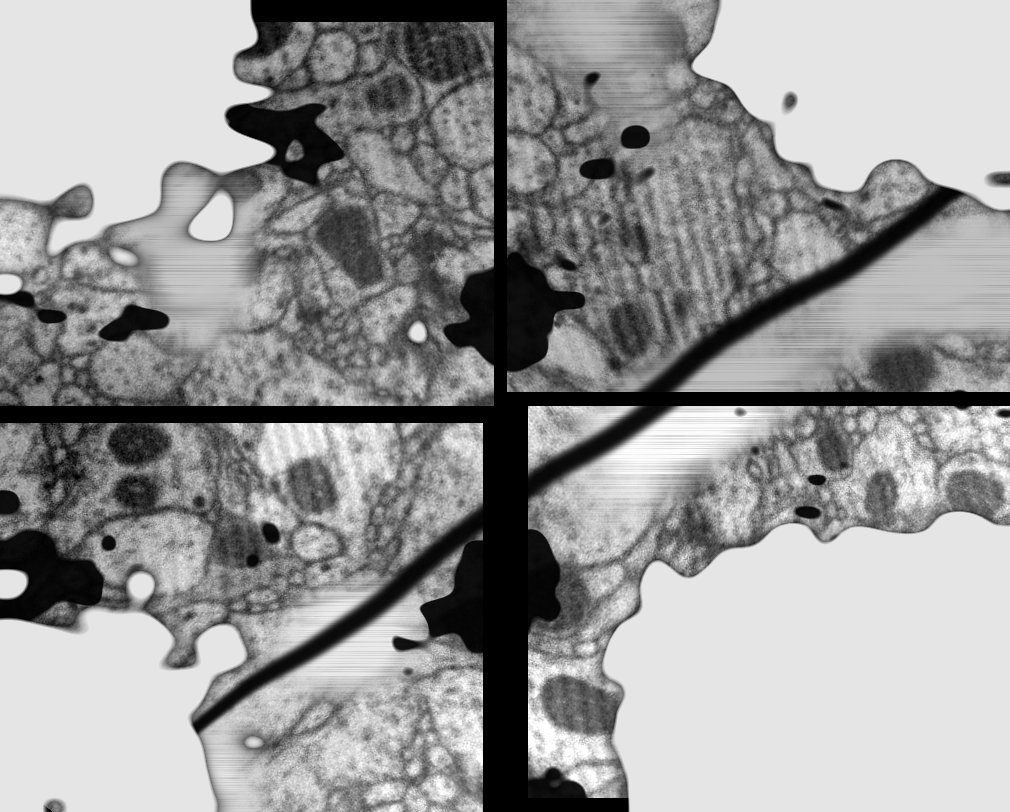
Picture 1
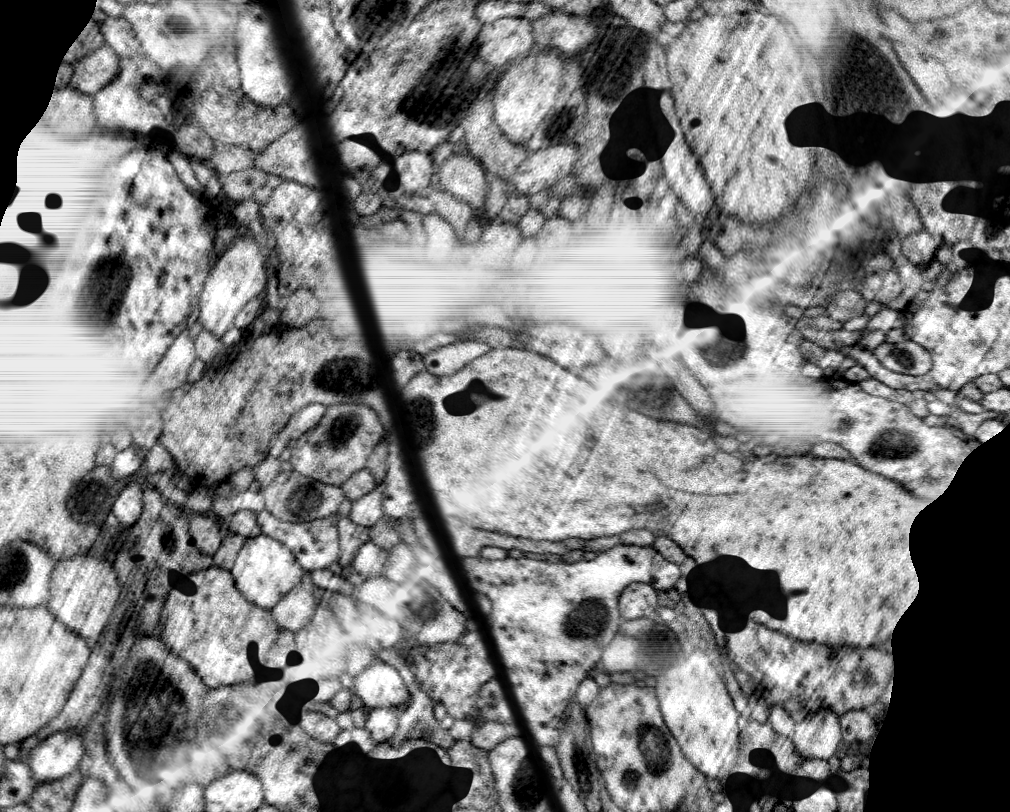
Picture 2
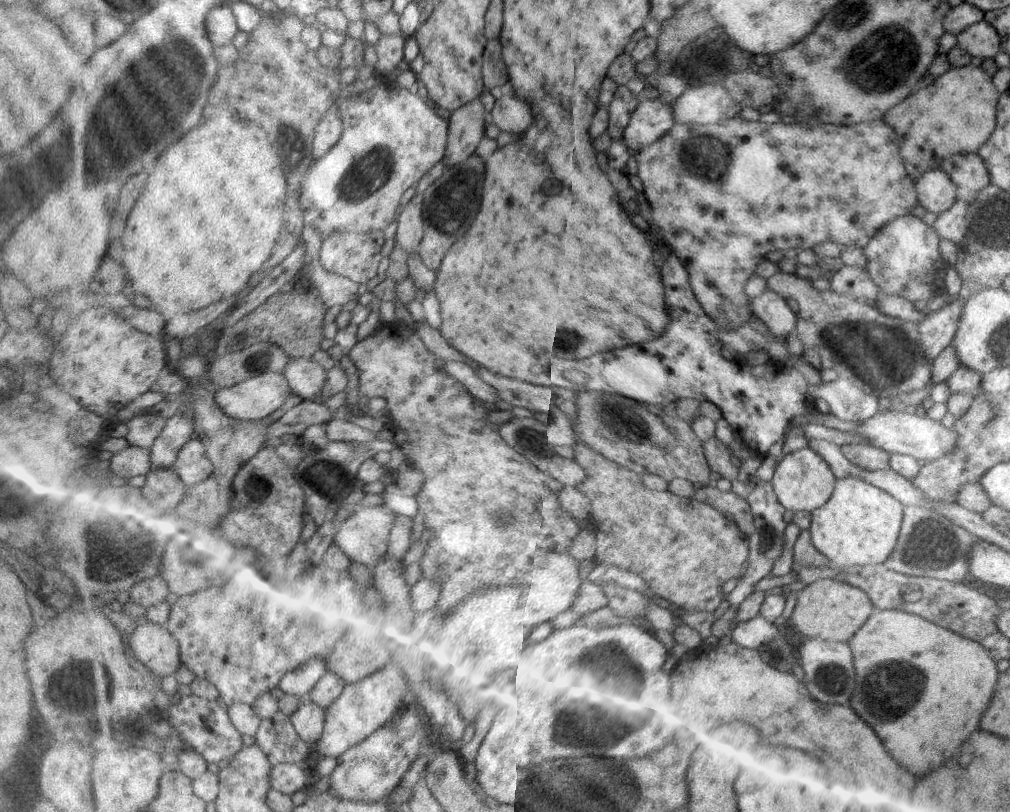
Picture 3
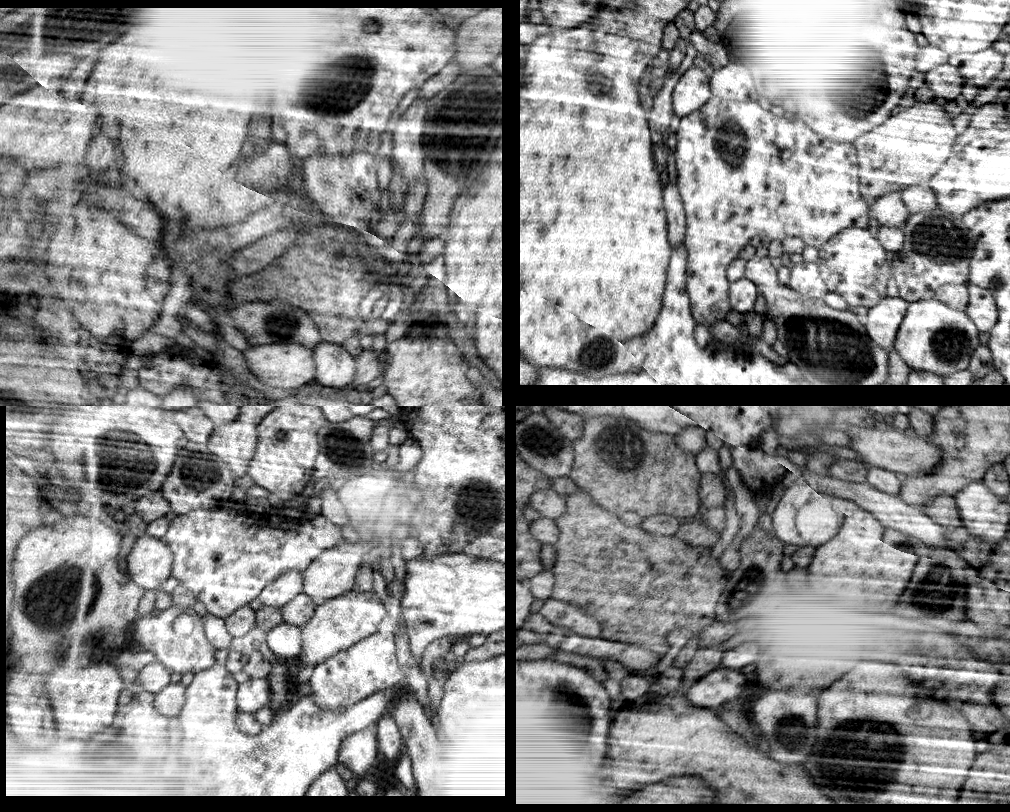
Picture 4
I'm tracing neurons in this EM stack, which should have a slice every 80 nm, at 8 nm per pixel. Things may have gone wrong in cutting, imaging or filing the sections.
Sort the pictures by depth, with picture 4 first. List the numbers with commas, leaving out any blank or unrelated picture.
4, 3, 1, 2

